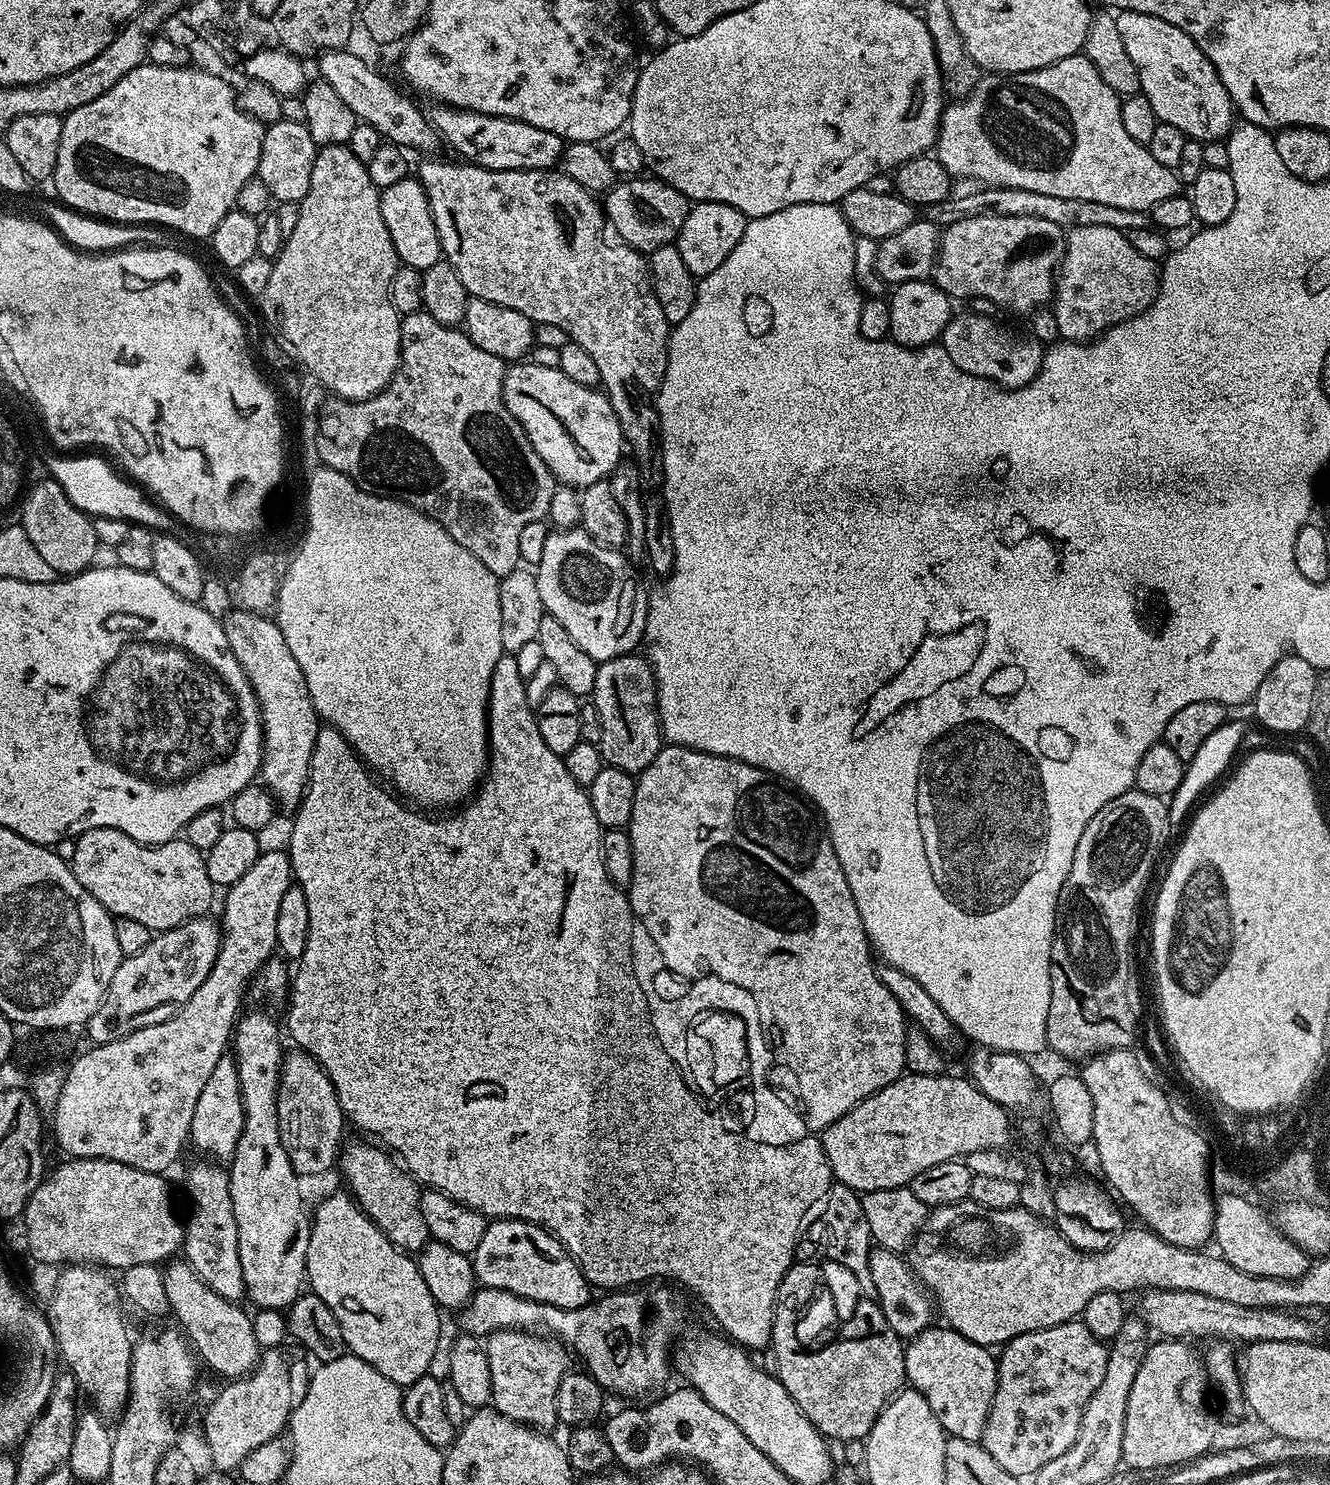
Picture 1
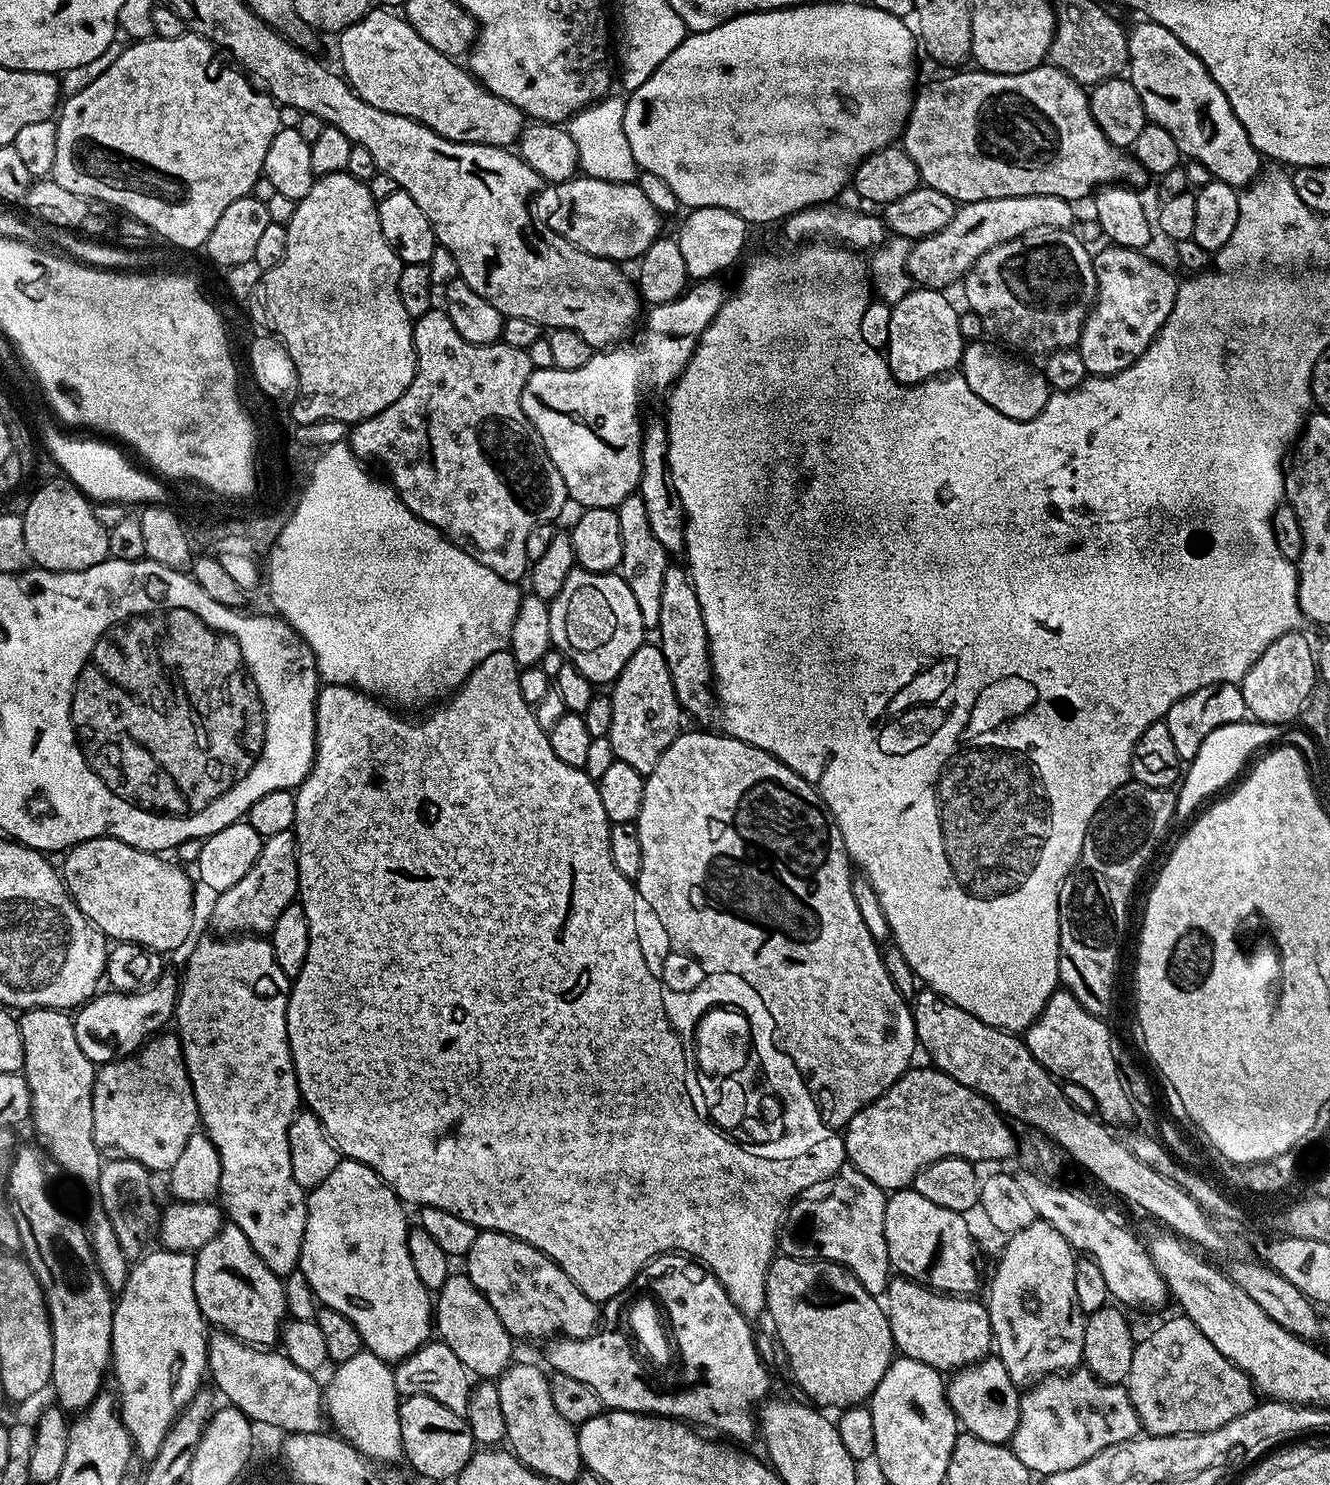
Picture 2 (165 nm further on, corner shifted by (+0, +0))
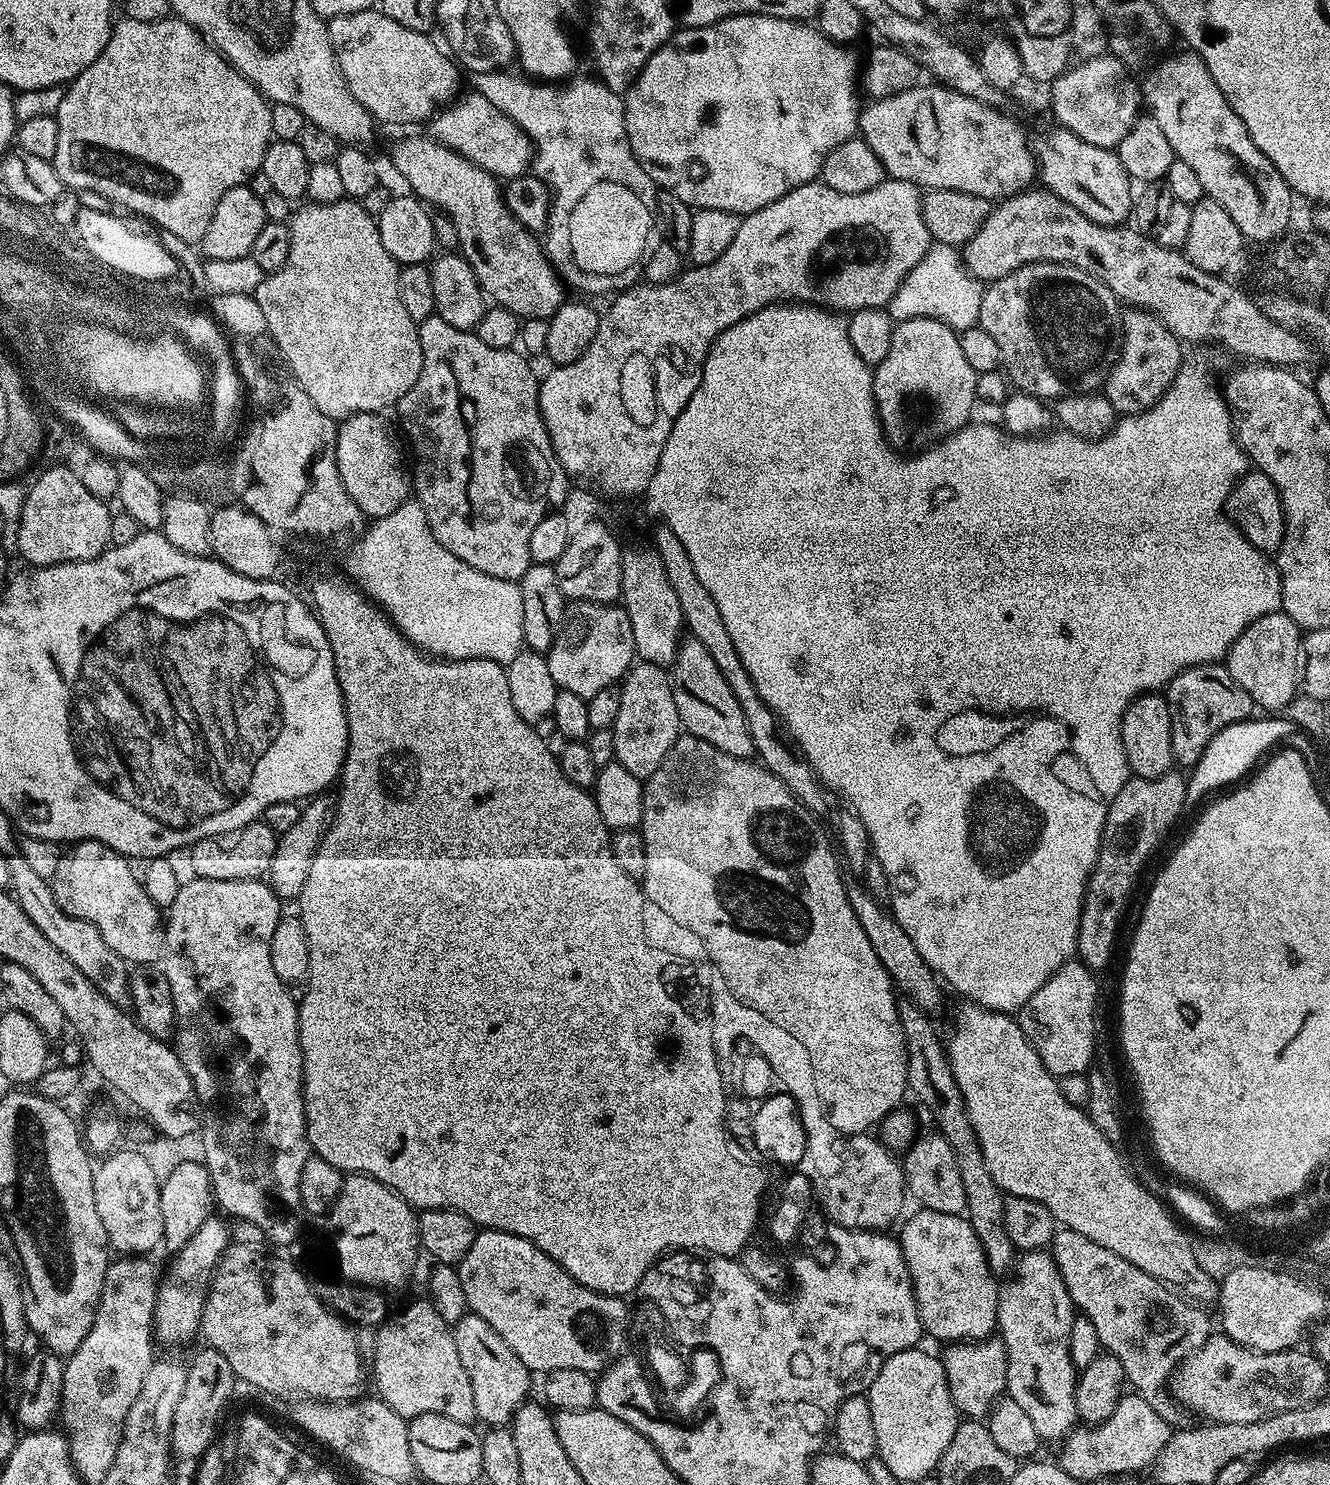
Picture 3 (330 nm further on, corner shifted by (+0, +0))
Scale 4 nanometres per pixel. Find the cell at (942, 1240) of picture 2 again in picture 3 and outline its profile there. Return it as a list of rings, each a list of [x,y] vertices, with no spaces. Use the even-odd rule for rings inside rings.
[[[920,1208],[898,1232],[900,1249],[910,1270],[920,1327],[943,1342],[975,1342],[997,1331],[1000,1291],[988,1269],[978,1234],[963,1215]]]

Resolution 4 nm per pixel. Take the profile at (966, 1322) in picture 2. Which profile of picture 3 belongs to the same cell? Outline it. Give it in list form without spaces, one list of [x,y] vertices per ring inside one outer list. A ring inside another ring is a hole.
[[[1000,1338],[975,1342],[952,1342],[942,1352],[950,1398],[957,1413],[964,1418],[984,1418],[997,1400],[1005,1395],[1007,1386],[1007,1348]]]

